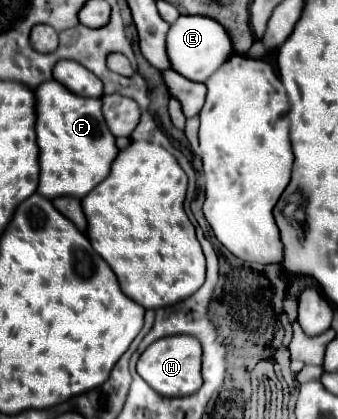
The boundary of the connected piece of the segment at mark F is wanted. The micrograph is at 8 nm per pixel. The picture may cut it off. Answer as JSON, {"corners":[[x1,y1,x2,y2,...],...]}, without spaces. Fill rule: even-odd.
{"corners":[[49,80,35,90,37,96,37,144,39,144,39,188,37,194,53,200,59,196,85,198,99,182,109,176,119,150,101,114,99,98,81,98]]}

